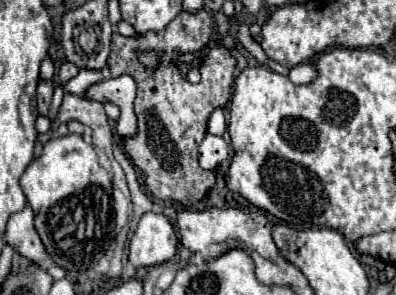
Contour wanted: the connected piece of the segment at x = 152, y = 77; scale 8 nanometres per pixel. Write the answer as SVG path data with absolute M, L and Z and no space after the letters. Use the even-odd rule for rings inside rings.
M166 29L140 35L138 39L128 39L114 33L108 67L114 77L128 73L138 83L138 95L134 101L138 131L134 137L122 139L128 157L132 159L134 167L146 175L146 187L154 197L188 203L200 199L216 183L216 171L202 171L198 165L202 117L210 117L216 107L224 107L230 101L236 59L222 45L212 48L210 57L204 57L200 63L200 83L192 85L180 75L174 61L174 49L168 49L166 41ZM142 51L154 51L160 55L160 61L154 69L144 67L138 61L138 53Z

